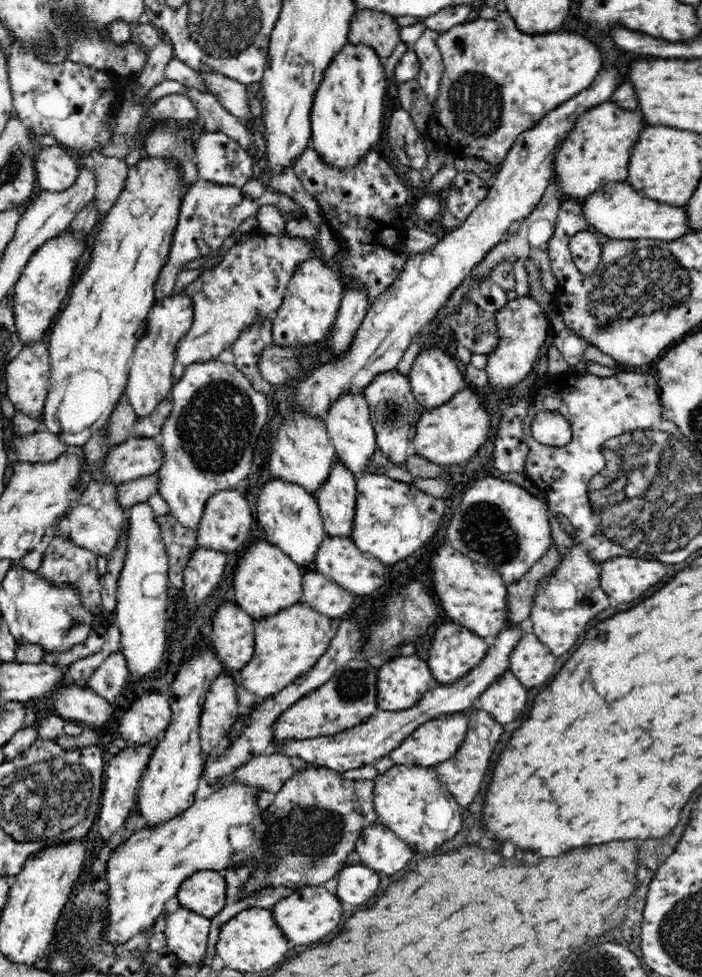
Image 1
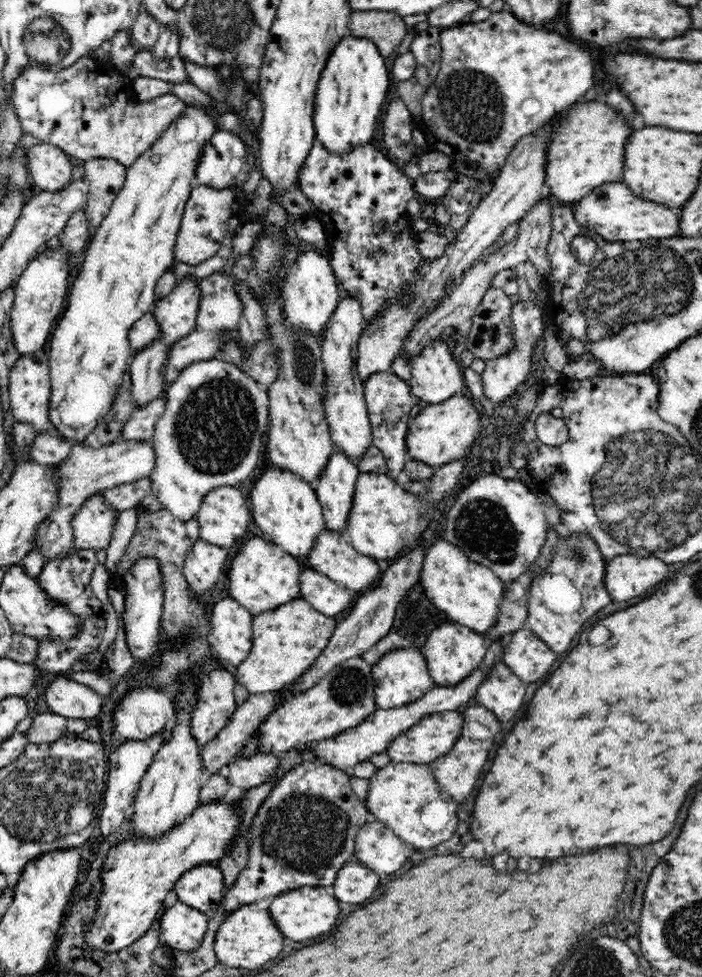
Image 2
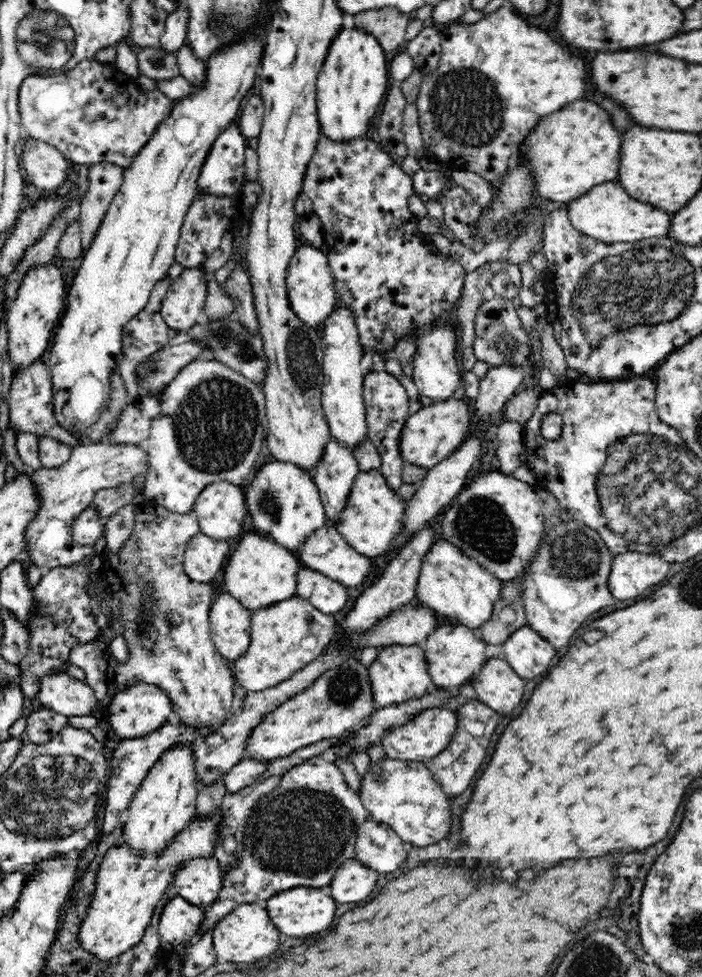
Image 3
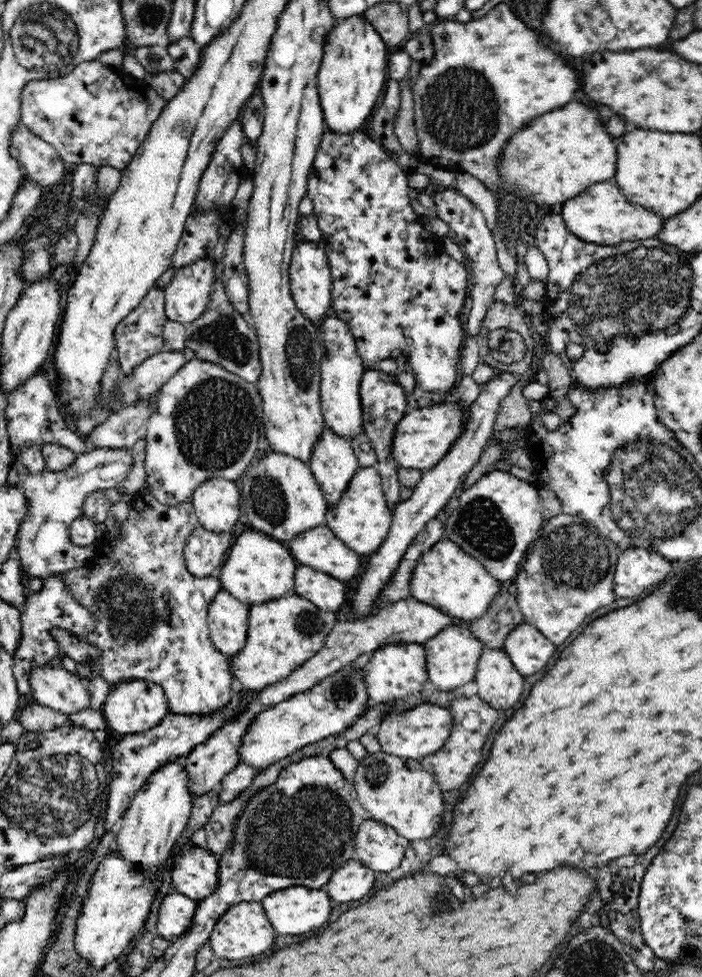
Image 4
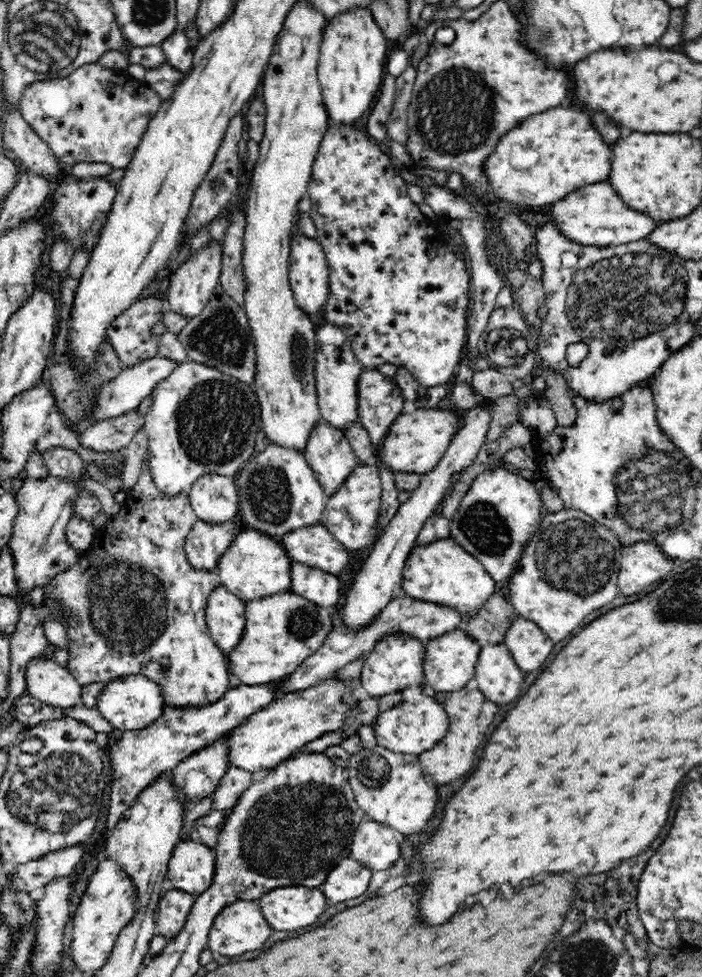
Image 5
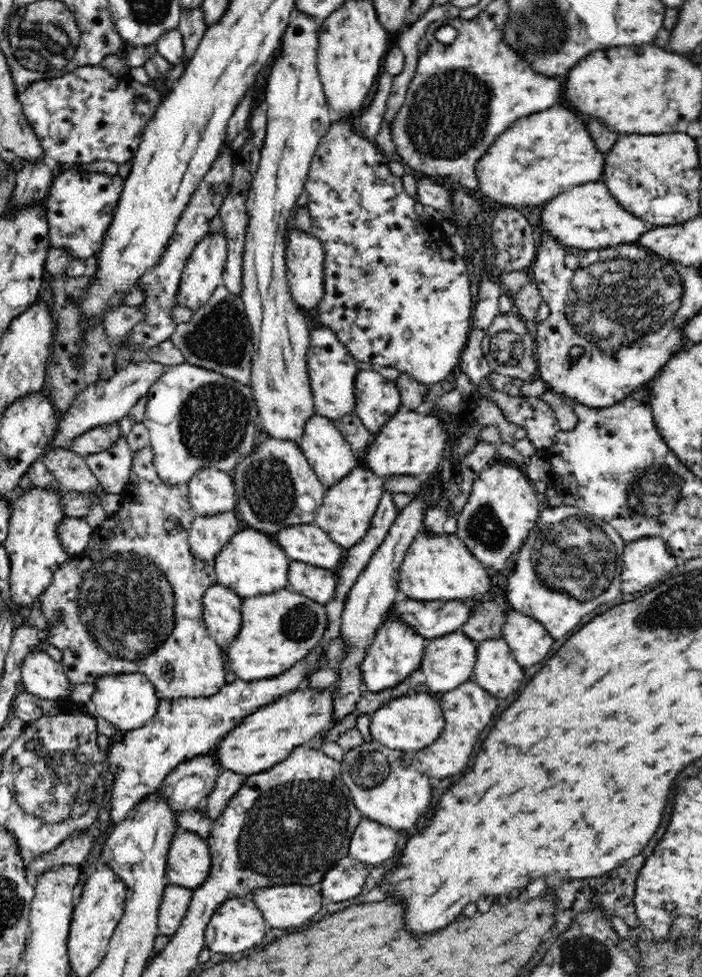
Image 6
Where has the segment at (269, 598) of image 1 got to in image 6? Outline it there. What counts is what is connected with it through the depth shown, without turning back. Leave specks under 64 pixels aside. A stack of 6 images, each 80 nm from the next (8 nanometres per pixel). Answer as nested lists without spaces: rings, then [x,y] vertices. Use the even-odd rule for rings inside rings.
[[[243,529],[226,542],[226,546],[215,556],[213,566],[217,583],[237,592],[244,599],[289,588],[290,561],[282,547],[269,534],[256,529]]]

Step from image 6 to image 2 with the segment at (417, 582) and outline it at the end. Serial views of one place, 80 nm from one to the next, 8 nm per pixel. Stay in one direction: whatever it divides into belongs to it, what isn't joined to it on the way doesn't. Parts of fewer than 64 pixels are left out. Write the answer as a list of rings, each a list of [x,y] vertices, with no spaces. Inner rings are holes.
[[[444,538],[428,548],[423,563],[419,583],[426,598],[454,623],[463,624],[482,636],[488,633],[488,628],[496,624],[505,582],[490,568],[470,560],[466,553]]]

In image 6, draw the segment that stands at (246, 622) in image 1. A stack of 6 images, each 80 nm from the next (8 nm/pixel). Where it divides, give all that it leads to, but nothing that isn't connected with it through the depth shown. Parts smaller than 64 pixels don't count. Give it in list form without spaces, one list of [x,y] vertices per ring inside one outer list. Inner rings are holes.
[[[212,584],[203,596],[203,617],[208,635],[225,650],[238,637],[242,626],[243,598],[237,592]]]

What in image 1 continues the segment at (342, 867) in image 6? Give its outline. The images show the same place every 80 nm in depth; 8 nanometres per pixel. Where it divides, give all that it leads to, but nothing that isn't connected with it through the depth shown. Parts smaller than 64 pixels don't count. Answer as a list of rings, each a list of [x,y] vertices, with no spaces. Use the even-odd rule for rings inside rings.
[[[346,865],[338,873],[336,896],[346,904],[362,906],[366,904],[378,890],[380,877],[377,871],[359,865]]]

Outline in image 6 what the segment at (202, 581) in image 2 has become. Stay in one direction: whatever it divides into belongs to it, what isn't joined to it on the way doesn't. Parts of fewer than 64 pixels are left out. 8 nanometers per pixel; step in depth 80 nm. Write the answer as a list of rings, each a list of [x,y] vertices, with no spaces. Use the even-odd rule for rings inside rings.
[[[235,510],[214,516],[196,515],[189,530],[189,545],[193,555],[214,565],[215,556],[238,530],[240,522]]]

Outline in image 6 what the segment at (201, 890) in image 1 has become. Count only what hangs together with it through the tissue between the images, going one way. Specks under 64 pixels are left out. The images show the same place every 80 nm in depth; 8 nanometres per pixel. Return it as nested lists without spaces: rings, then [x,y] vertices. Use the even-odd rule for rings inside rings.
[[[179,829],[170,842],[166,876],[171,884],[194,891],[210,874],[210,849],[200,835]]]

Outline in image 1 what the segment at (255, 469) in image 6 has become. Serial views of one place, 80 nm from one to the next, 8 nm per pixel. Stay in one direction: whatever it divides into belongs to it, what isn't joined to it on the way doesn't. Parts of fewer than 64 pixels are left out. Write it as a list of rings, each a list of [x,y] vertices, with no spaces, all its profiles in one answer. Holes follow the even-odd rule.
[[[285,479],[266,482],[256,500],[258,520],[266,532],[265,538],[270,544],[283,550],[300,567],[307,570],[311,561],[314,561],[319,544],[322,544],[326,531],[321,517],[321,509],[316,497],[304,485]]]

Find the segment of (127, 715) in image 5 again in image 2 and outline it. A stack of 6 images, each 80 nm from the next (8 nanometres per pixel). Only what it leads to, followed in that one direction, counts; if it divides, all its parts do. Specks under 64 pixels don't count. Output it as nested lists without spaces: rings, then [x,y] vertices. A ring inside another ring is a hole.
[[[144,686],[130,692],[112,717],[116,722],[116,734],[122,734],[125,740],[146,740],[162,732],[174,713],[175,704],[160,689]]]

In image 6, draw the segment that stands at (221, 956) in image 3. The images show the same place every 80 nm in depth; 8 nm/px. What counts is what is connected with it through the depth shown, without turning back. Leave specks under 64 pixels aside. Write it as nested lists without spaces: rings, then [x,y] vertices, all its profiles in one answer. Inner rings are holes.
[[[252,894],[244,897],[234,897],[222,902],[212,914],[205,930],[205,946],[216,954],[238,954],[246,948],[260,944],[268,931],[268,924],[263,914],[256,906]]]

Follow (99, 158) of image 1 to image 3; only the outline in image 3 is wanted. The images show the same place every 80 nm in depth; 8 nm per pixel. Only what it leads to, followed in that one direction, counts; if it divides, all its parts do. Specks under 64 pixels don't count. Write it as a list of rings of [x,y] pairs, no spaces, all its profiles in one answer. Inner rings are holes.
[[[110,163],[92,164],[88,167],[90,184],[86,196],[81,200],[78,218],[84,253],[90,248],[107,208],[122,187],[124,170]]]

